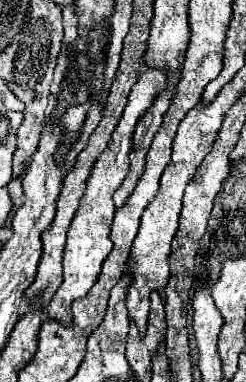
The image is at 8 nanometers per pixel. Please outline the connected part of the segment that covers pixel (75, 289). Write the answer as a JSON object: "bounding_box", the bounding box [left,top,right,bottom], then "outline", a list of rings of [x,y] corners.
{"bounding_box":[45,72,165,326],"outline":[[[141,72],[139,74],[137,84],[131,88],[125,112],[123,112],[119,124],[113,130],[111,142],[105,148],[105,152],[97,158],[97,162],[91,170],[85,194],[79,200],[79,210],[75,212],[71,226],[69,226],[69,232],[67,232],[67,244],[65,244],[65,250],[63,250],[63,282],[57,288],[57,292],[53,294],[49,306],[45,308],[45,316],[49,320],[57,320],[63,326],[71,326],[73,324],[73,312],[71,312],[73,300],[83,298],[91,290],[91,286],[97,282],[101,266],[103,266],[105,258],[109,256],[109,252],[113,248],[113,244],[109,240],[111,222],[113,222],[113,214],[115,214],[115,206],[113,206],[111,196],[119,188],[123,178],[127,176],[129,152],[131,152],[135,124],[137,124],[139,116],[155,100],[155,94],[161,92],[161,88],[165,88],[165,72]]]}

